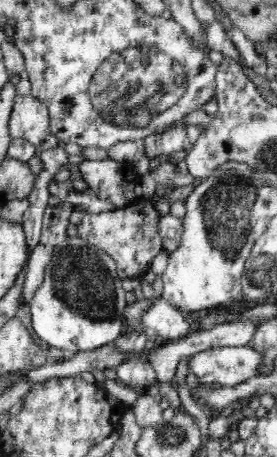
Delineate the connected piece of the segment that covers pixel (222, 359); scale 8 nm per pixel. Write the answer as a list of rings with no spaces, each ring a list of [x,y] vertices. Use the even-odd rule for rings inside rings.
[[[251,346],[217,347],[189,355],[189,370],[205,384],[235,386],[253,377],[260,356]]]

